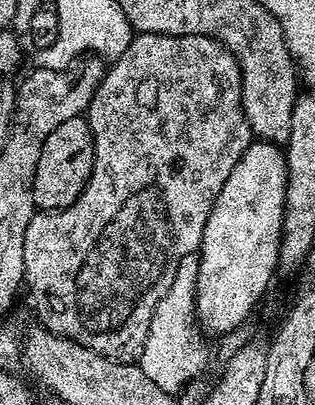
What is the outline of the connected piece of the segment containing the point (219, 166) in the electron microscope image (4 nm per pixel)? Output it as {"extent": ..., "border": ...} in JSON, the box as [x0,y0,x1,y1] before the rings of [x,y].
{"extent":[23,34,253,361],"border":[[[136,34],[125,53],[121,53],[121,57],[106,68],[103,80],[95,88],[95,96],[87,107],[85,118],[95,138],[95,167],[82,195],[73,205],[61,211],[39,211],[29,221],[23,250],[25,287],[31,290],[31,299],[39,314],[38,322],[48,331],[77,341],[77,345],[85,345],[108,359],[135,361],[145,349],[145,337],[149,337],[149,321],[153,321],[153,309],[157,309],[157,301],[161,301],[169,285],[173,285],[173,277],[177,277],[177,265],[182,259],[198,252],[205,233],[205,221],[209,221],[217,193],[221,193],[229,173],[233,173],[233,165],[241,161],[245,149],[253,141],[253,132],[243,108],[239,60],[233,57],[224,43],[218,43],[207,35]]]}

